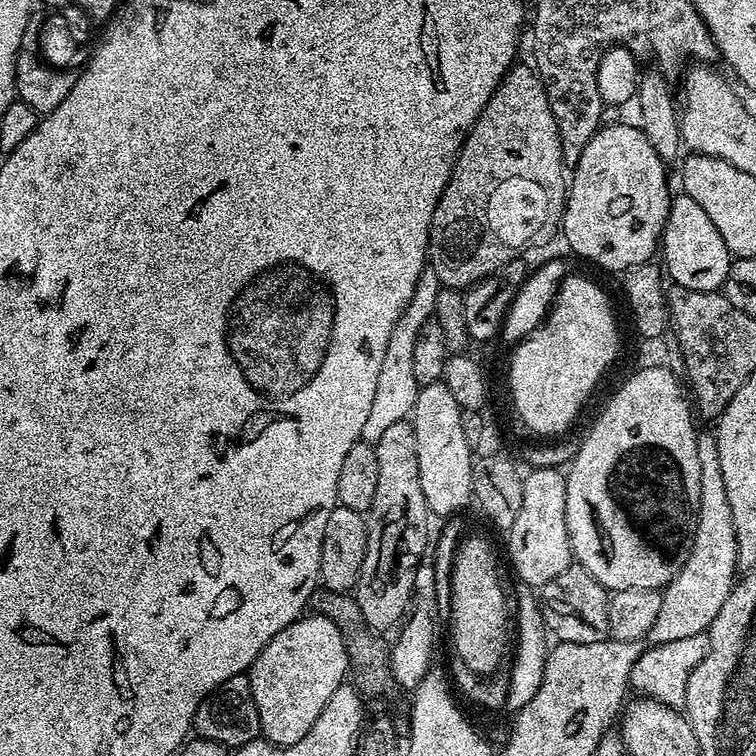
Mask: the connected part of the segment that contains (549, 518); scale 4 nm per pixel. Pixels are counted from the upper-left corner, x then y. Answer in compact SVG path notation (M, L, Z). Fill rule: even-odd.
M533 468L524 476L522 486L522 510L518 510L518 518L514 518L514 526L507 529L508 556L512 559L512 568L520 575L520 584L542 586L562 570L566 570L573 563L572 543L566 526L566 482L565 473L557 468Z

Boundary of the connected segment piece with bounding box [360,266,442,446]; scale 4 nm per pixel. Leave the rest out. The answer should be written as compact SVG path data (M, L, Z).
M428 266L422 275L418 286L414 286L414 294L406 306L406 310L398 318L394 330L390 332L390 342L386 346L386 358L382 358L382 366L378 370L378 386L374 390L374 402L370 405L370 415L362 426L360 440L363 443L376 445L382 433L394 426L394 422L409 419L412 408L420 393L421 384L414 374L414 341L418 339L418 329L422 322L433 319L436 311L436 299L442 285L434 270Z

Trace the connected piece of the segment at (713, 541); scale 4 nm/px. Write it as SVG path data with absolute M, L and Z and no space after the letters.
M714 458L701 459L698 486L698 514L690 554L682 570L678 570L668 587L663 589L658 622L654 622L646 637L647 643L652 646L707 633L714 618L718 618L718 610L722 610L726 598L730 598L732 585L738 579L738 542L734 534L734 514L730 514L726 482L722 482L722 470Z

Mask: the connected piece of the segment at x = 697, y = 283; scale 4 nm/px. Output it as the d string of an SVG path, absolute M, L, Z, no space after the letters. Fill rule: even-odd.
M683 194L673 199L668 211L668 221L662 237L662 256L663 252L662 264L667 279L675 287L686 290L714 292L723 289L734 263L726 242L722 242L722 234L714 230L714 222L710 222L710 217L702 211L698 202L694 202L694 198Z

